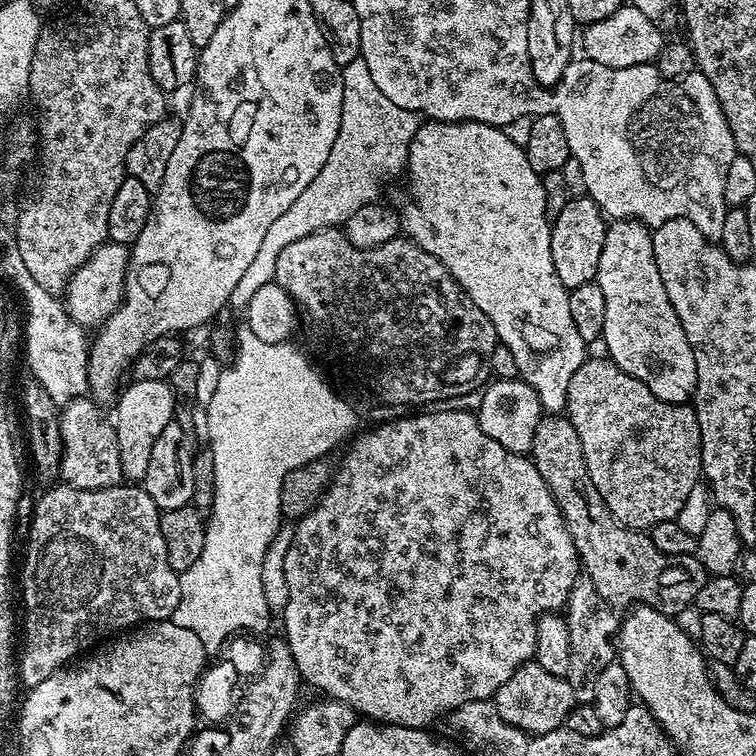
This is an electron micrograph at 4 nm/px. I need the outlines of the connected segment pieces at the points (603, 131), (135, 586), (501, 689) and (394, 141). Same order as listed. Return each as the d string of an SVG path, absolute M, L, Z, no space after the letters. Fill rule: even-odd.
M574 58L570 62L570 66L566 66L566 74L562 74L562 78L556 83L556 87L551 89L551 94L550 108L562 122L562 129L565 130L566 141L569 143L571 159L577 160L582 166L582 178L586 178L586 195L598 205L605 217L612 220L638 219L639 222L648 225L650 228L672 221L674 218L686 218L694 222L694 226L697 226L698 230L708 240L712 241L712 232L716 232L716 242L720 240L725 214L728 209L724 198L726 174L728 174L728 169L730 169L730 165L738 153L734 142L734 134L730 130L730 126L726 122L726 114L722 112L722 106L718 102L718 94L714 94L714 86L710 86L710 82L699 70L692 72L681 80L663 80L660 71L656 69L655 63L626 66L624 69L618 69L599 65L598 62L587 58ZM648 96L664 96L664 104L668 104L668 108L672 108L672 120L668 120L668 116L664 116L664 124L660 124L660 128L656 128L656 124L652 124L652 120L648 120L648 116L644 116L644 112L640 112L640 108L636 108L636 104L644 104L645 97ZM666 128L670 128L670 134L668 134L668 138L664 136L664 140L662 140L662 154L652 156L650 158L652 166L646 166L644 168L646 172L642 172L640 166L638 166L638 160L634 158L634 152L628 146L628 140L648 140L648 132L656 132L656 136L660 136L660 132L664 132Z
M60 482L52 487L56 486L57 488L50 489L37 502L36 509L32 512L32 525L28 528L28 549L24 552L24 649L21 652L19 649L18 660L20 656L20 680L24 683L25 689L38 686L38 682L50 678L50 674L54 674L59 668L65 667L69 661L79 657L85 650L91 649L101 638L111 637L121 630L128 630L145 622L169 619L179 602L180 578L166 558L166 542L162 538L162 530L160 529L162 510L156 505L154 498L150 498L150 494L146 494L143 486L117 486L102 490L82 490Z
M534 662L518 666L518 670L514 670L514 674L510 674L502 686L498 686L494 703L506 723L528 733L529 737L541 736L565 727L567 716L577 706L568 679L549 674Z
M364 60L343 65L342 122L330 158L326 158L326 166L318 170L318 178L298 194L290 210L274 218L270 230L266 230L266 238L262 238L262 246L258 246L258 254L254 254L246 274L238 278L228 304L240 310L247 309L254 294L275 281L276 259L290 242L298 242L298 238L306 238L306 234L314 234L314 230L347 225L348 216L354 214L354 210L362 210L362 206L373 203L379 197L376 195L380 192L380 180L399 172L401 175L407 169L408 151L421 128L422 120L417 113L394 106L394 102L374 86L370 66L366 66Z

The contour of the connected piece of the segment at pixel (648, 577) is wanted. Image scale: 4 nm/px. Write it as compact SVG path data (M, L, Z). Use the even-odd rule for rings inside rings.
M548 414L540 419L530 459L560 507L575 547L578 547L578 538L582 538L582 548L576 548L576 555L580 557L583 575L608 605L613 609L627 609L639 603L648 604L673 618L695 605L698 590L702 590L710 578L700 557L693 554L677 562L662 555L658 546L654 546L651 535L616 523L586 470L582 442L578 442L578 434L567 415Z

